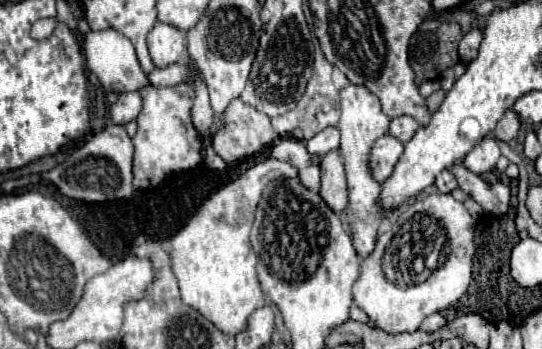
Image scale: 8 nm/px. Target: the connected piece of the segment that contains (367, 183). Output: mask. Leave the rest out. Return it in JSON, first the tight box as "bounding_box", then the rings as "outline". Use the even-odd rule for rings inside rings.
{"bounding_box":[338,84,390,256],"outline":[[[362,84],[344,86],[340,90],[340,102],[342,102],[342,118],[338,124],[338,128],[342,132],[340,152],[344,158],[346,176],[348,176],[348,192],[350,192],[350,204],[344,212],[344,220],[352,234],[356,252],[360,256],[368,256],[374,250],[378,226],[380,226],[380,220],[384,218],[382,208],[378,206],[378,194],[382,190],[382,184],[378,184],[372,178],[372,172],[368,166],[368,152],[370,152],[370,146],[388,132],[390,118],[382,112],[380,100],[368,88],[362,88]]]}

